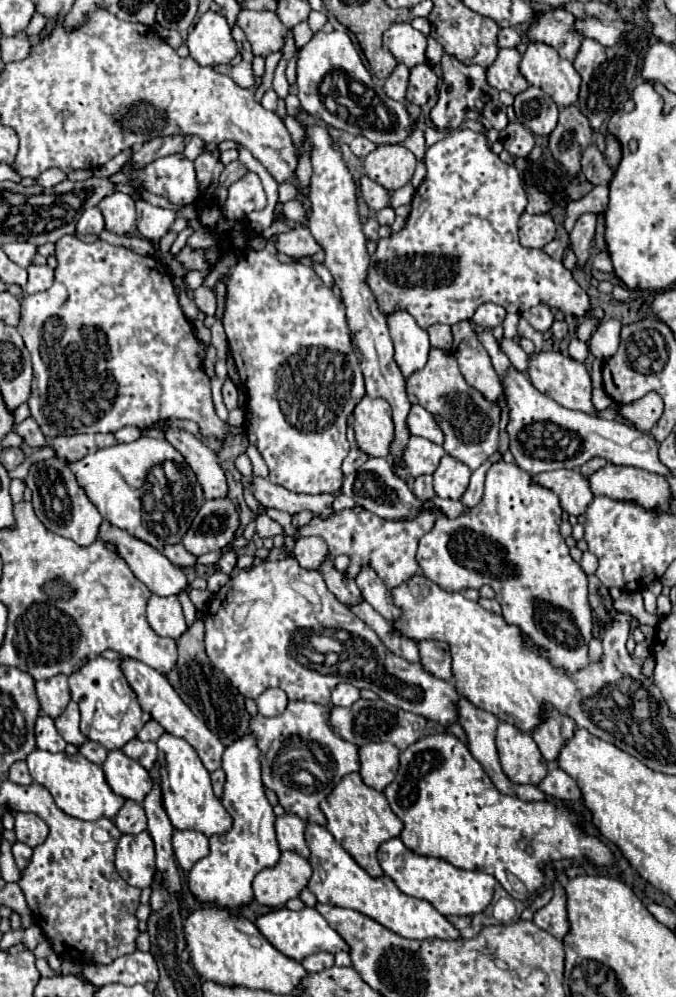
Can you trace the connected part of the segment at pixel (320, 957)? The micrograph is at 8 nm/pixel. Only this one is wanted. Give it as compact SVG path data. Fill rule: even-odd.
M313 953L309 957L303 959L303 967L307 973L319 973L319 971L325 971L325 969L331 969L333 967L333 955L331 953Z

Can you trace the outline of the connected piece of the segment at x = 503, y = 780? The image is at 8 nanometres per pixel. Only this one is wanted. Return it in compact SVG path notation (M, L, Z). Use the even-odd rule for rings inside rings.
M461 697L461 709L457 709L457 713L461 713L459 725L463 727L463 731L465 731L465 735L467 735L469 751L471 751L473 757L483 765L485 773L491 777L493 785L495 785L501 793L515 795L515 797L521 799L521 801L545 801L545 799L549 799L549 797L547 797L545 793L541 793L535 785L519 785L519 783L513 783L513 781L509 781L509 777L503 773L501 763L499 763L499 755L497 755L497 747L495 747L495 731L497 731L497 723L499 723L499 721L497 721L491 713L483 711L483 709L479 709L479 707L475 707L475 705L471 705L469 701L465 701L465 697Z

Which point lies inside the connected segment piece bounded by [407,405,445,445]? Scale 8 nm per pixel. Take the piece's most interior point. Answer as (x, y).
(420, 422)

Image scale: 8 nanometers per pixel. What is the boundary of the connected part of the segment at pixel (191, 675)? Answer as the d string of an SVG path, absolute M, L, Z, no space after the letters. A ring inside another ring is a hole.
M195 621L183 635L177 639L179 649L179 661L175 669L167 675L173 689L179 693L179 697L189 705L189 709L209 725L209 729L219 737L219 741L229 747L233 741L241 739L249 731L249 713L245 711L245 697L225 679L225 675L209 663L209 657L203 647L205 627L203 621Z

